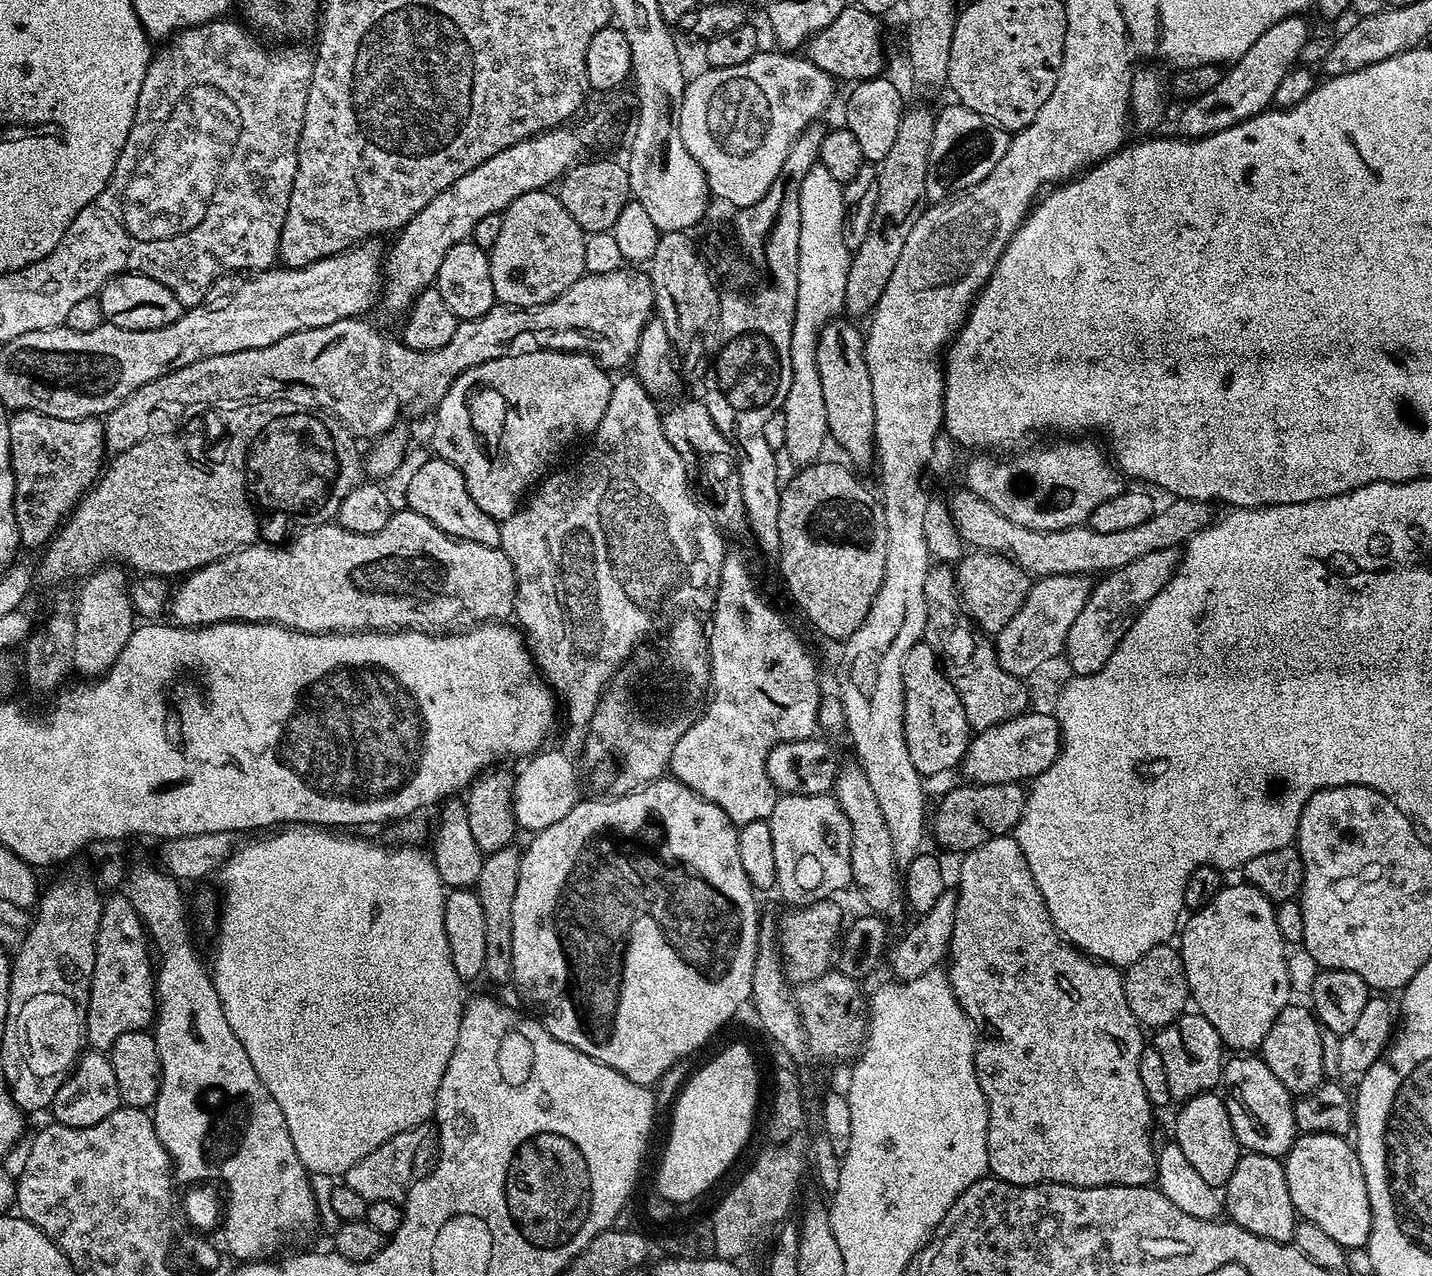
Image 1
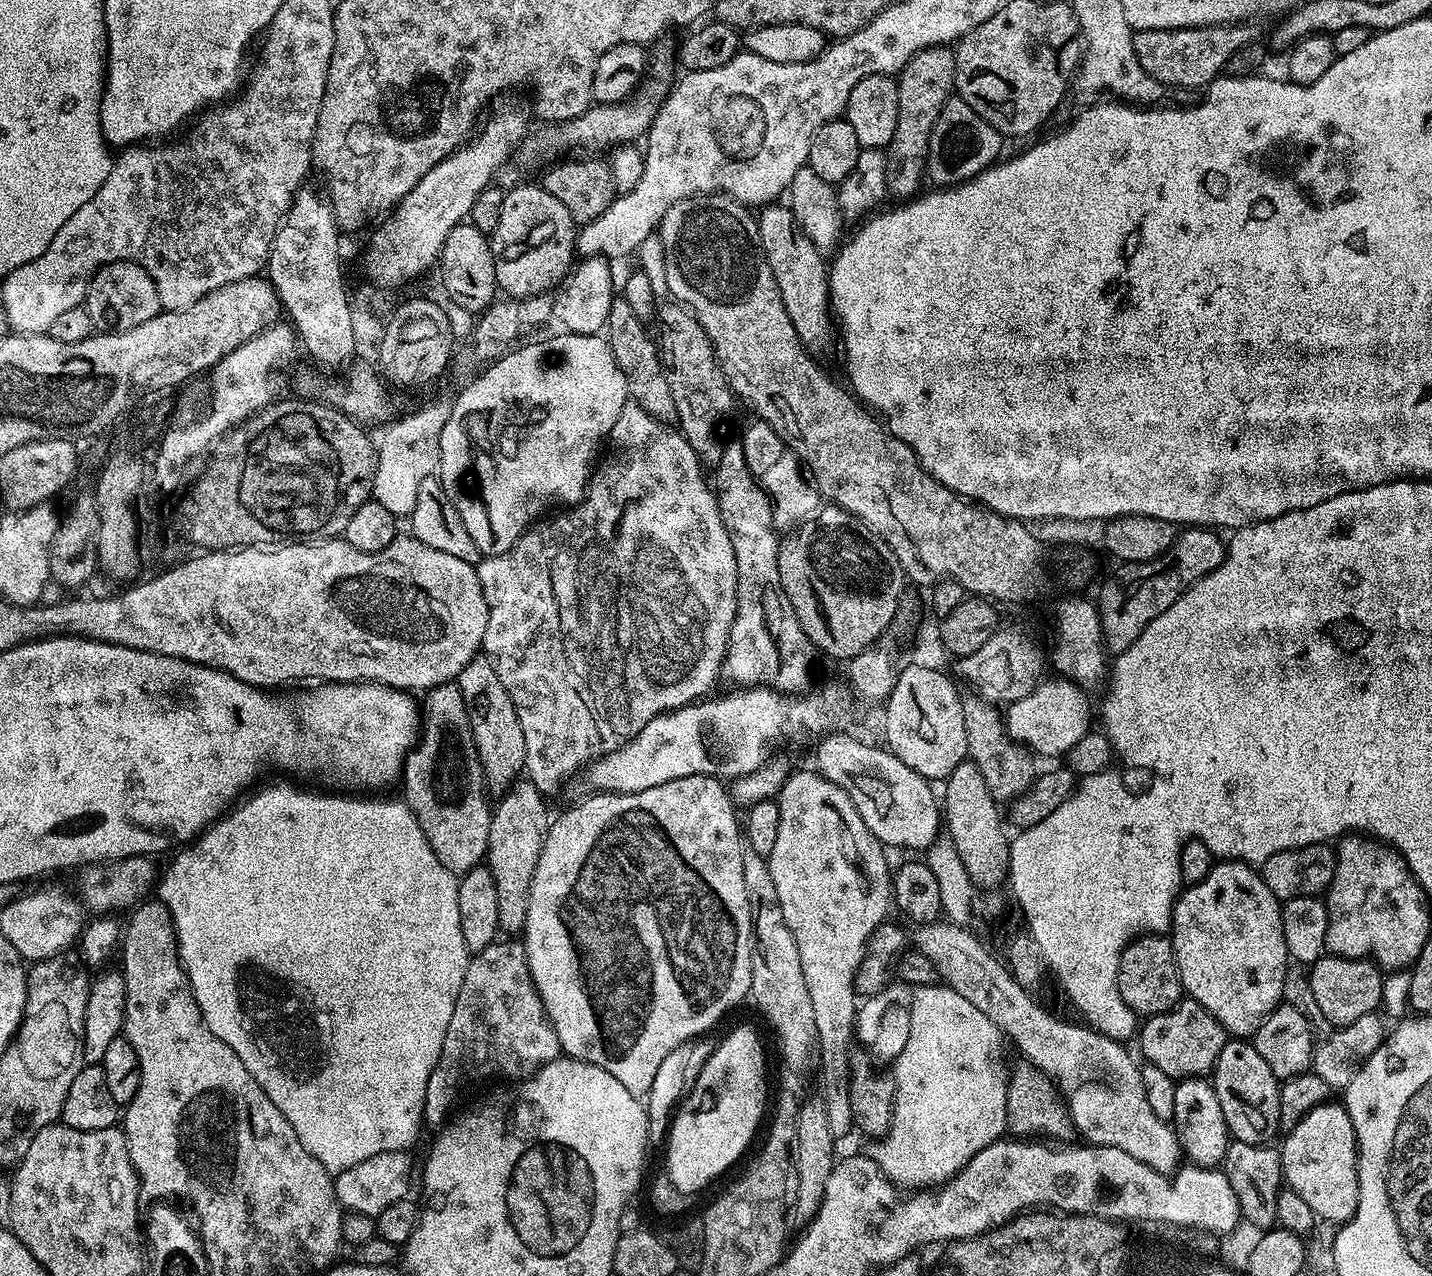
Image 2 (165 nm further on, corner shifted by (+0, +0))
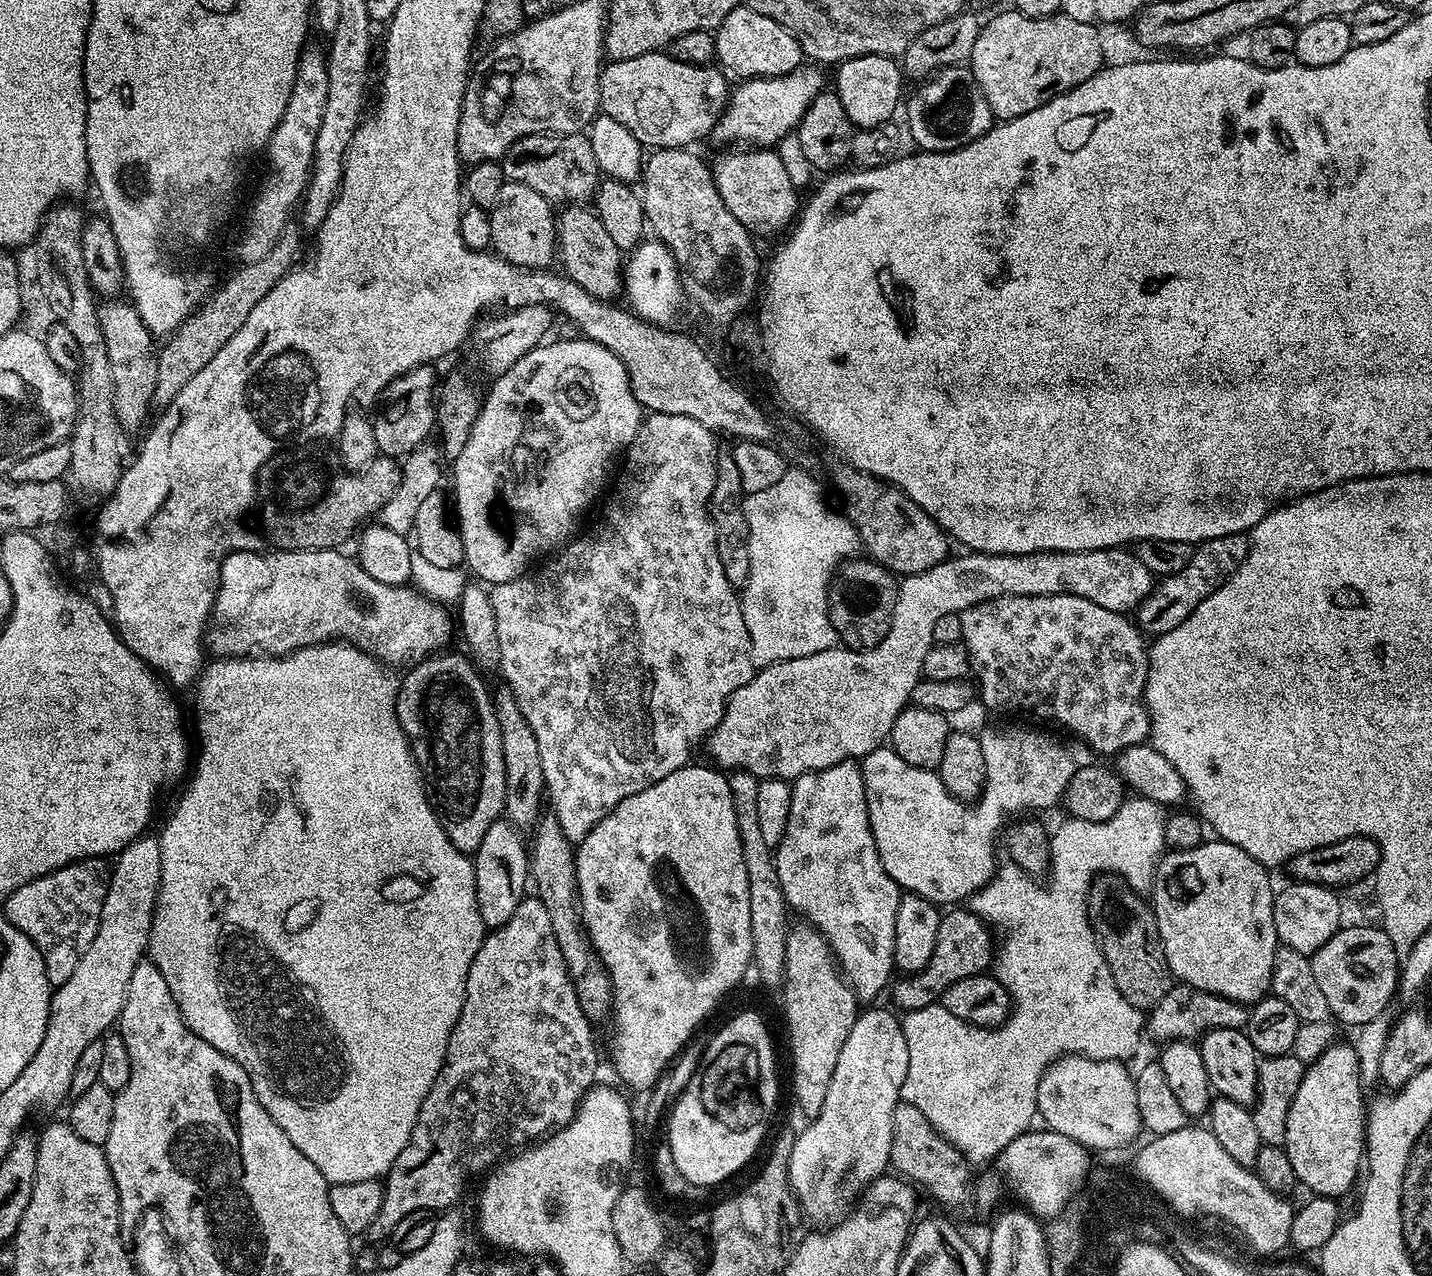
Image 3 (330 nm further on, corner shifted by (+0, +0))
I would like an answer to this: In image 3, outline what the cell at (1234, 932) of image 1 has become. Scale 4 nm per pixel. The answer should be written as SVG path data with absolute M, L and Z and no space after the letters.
M1219 838L1209 839L1190 850L1165 851L1152 879L1150 907L1168 969L1179 983L1236 1000L1245 1006L1251 1006L1269 995L1278 941L1272 909L1274 887L1268 876L1269 869L1250 858L1246 850Z

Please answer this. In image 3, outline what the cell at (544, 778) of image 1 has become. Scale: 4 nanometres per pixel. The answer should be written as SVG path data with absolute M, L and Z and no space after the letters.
M1095 548L1089 552L1035 552L1034 554L990 554L989 552L969 551L964 555L968 556L953 555L930 570L916 572L913 576L904 576L899 581L892 625L886 634L886 638L882 638L882 642L878 647L857 650L837 646L830 650L822 650L818 654L810 654L806 658L794 658L786 662L772 664L769 668L759 669L753 675L751 682L739 688L732 695L731 699L728 700L728 705L724 708L724 717L721 718L720 725L707 737L706 748L708 744L709 754L717 760L715 763L724 770L741 768L750 774L759 776L761 780L786 780L795 782L799 776L807 772L817 772L823 768L841 764L843 760L856 760L857 758L869 756L871 752L881 747L891 737L892 727L898 718L898 714L909 707L912 699L912 691L915 690L916 684L922 679L924 659L933 646L932 635L934 634L934 622L938 622L938 618L943 618L945 614L961 613L966 611L967 608L974 607L976 604L981 604L987 600L997 600L1003 596L1077 596L1078 598L1086 598L1090 602L1095 602L1096 605L1102 606L1105 610L1114 610L1115 612L1128 614L1139 608L1140 603L1152 593L1154 587L1152 572L1146 570L1146 566L1142 566L1142 562L1138 562L1135 554L1124 548Z

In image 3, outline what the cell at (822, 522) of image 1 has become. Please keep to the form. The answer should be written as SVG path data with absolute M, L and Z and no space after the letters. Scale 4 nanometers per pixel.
M849 558L840 565L828 593L828 613L839 643L845 648L876 648L886 638L894 618L898 580L871 558Z

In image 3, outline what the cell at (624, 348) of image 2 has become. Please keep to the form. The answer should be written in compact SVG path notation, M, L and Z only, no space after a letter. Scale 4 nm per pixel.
M579 203L561 207L555 221L558 262L560 260L559 267L563 275L578 282L578 286L582 286L582 290L586 290L591 296L597 296L599 300L615 301L615 296L619 297L622 292L622 249L611 240L610 234L606 234L606 226L602 226L600 217L591 207Z

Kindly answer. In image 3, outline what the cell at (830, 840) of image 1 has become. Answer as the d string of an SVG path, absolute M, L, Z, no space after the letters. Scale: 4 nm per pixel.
M843 760L829 768L802 774L792 784L790 822L786 834L774 850L776 873L784 901L793 913L801 912L803 919L817 928L828 941L837 965L857 1001L876 1002L880 991L889 987L896 968L894 958L894 918L898 918L898 902L902 890L886 874L878 858L876 839L870 826L864 779L856 760Z

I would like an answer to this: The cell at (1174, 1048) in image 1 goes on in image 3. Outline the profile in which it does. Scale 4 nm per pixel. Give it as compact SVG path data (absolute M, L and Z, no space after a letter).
M1173 983L1171 990L1156 1003L1146 1016L1146 1032L1150 1037L1167 1042L1169 1040L1199 1041L1210 1030L1219 1028L1247 1029L1249 1009L1236 1000L1198 990L1189 984Z

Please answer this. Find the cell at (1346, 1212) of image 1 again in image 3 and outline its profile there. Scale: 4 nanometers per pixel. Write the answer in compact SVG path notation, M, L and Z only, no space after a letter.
M1332 1043L1316 1061L1307 1065L1302 1078L1302 1086L1298 1086L1298 1094L1294 1094L1294 1102L1290 1102L1290 1114L1286 1114L1286 1138L1284 1149L1290 1158L1290 1166L1294 1166L1294 1174L1301 1185L1309 1188L1309 1193L1329 1198L1340 1198L1343 1192L1352 1188L1356 1175L1361 1175L1362 1161L1366 1156L1366 1099L1365 1085L1360 1083L1358 1070L1358 1054L1351 1043Z

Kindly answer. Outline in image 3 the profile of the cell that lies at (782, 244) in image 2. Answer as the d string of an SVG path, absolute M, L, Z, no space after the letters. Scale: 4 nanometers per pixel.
M729 147L716 161L711 161L710 169L716 193L726 202L726 210L730 210L753 237L783 233L797 219L801 197L796 197L798 190L786 175L786 165L772 148Z

